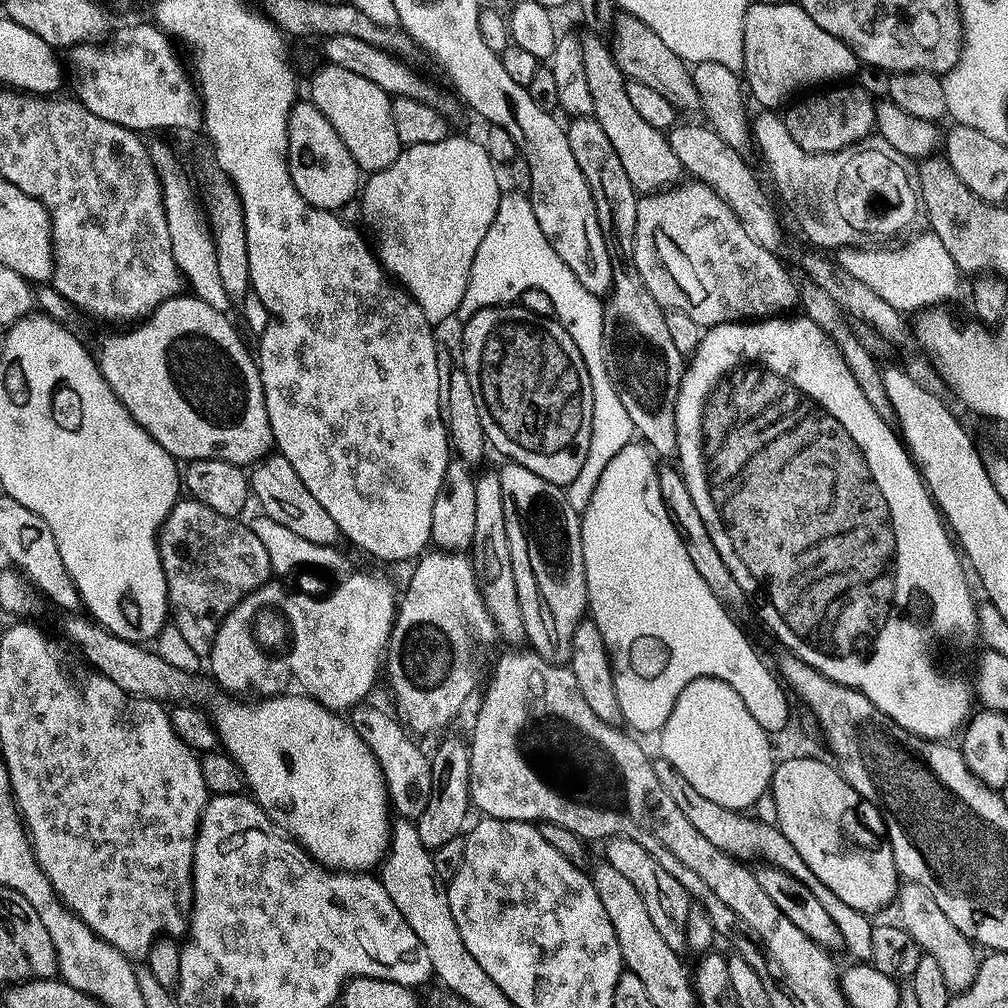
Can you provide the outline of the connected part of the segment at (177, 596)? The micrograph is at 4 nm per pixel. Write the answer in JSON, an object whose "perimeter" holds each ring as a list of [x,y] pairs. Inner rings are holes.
{"perimeter":[[[181,498],[160,527],[156,545],[166,576],[170,620],[178,626],[194,654],[201,658],[212,651],[224,615],[246,594],[269,583],[273,575],[261,539],[254,535],[247,523],[240,522],[210,510],[210,506],[202,506],[202,502]]]}

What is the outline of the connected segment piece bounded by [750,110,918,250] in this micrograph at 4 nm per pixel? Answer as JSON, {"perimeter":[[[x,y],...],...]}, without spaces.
{"perimeter":[[[772,110],[757,113],[750,124],[754,144],[760,147],[773,186],[788,203],[797,226],[812,243],[809,245],[820,250],[849,247],[850,240],[840,232],[840,224],[868,236],[896,236],[916,212],[918,216],[918,192],[910,175],[910,161],[881,136],[867,136],[837,152],[810,154],[790,138],[783,115]]]}

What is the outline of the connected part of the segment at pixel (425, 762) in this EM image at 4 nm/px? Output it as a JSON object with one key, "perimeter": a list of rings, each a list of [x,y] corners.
{"perimeter":[[[361,702],[351,709],[350,723],[352,729],[370,746],[374,758],[384,775],[384,785],[388,787],[388,798],[397,817],[415,821],[426,810],[426,802],[430,802],[430,766],[429,753],[423,752],[415,744],[413,737],[396,719],[391,711],[383,712],[369,702]]]}

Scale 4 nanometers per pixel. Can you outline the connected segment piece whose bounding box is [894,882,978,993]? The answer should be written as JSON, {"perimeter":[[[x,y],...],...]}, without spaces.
{"perimeter":[[[911,882],[901,883],[894,899],[895,906],[900,911],[899,926],[912,936],[921,953],[932,956],[940,967],[943,987],[953,993],[969,988],[978,965],[977,949],[972,941],[966,938],[966,934],[962,934],[962,930],[958,930],[958,926],[954,926],[954,922],[950,922],[946,914],[942,914],[942,906],[938,906],[938,902],[930,898],[930,890],[926,890],[926,886],[918,886]]]}

